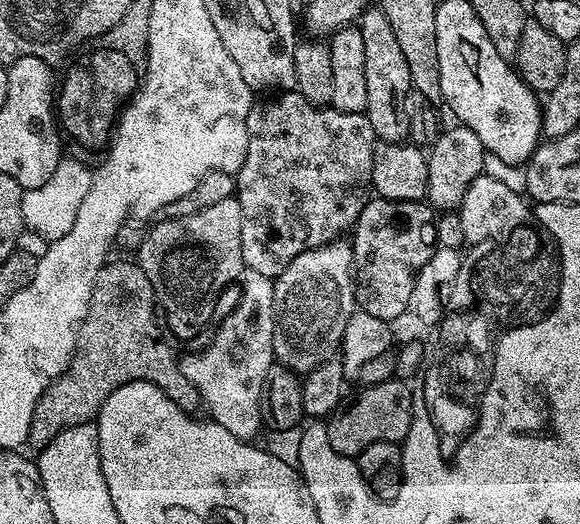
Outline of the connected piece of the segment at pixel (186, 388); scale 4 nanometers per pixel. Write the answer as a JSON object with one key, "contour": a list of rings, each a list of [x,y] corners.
{"contour":[[[110,260],[99,275],[95,275],[91,307],[79,331],[73,362],[63,375],[49,384],[47,391],[43,391],[39,403],[35,403],[28,440],[30,446],[43,447],[64,429],[90,424],[107,395],[132,381],[146,381],[159,387],[159,391],[184,413],[193,415],[198,412],[196,409],[202,408],[195,383],[183,375],[178,354],[173,354],[172,347],[157,330],[159,313],[155,308],[151,279],[147,279],[140,265],[129,261]]]}

